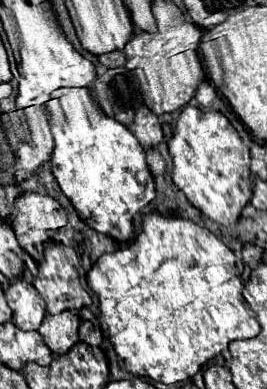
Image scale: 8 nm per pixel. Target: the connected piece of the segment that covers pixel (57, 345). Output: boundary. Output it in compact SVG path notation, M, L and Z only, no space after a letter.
M62 311L58 315L46 315L38 333L44 337L44 343L50 347L54 357L58 357L64 355L78 341L78 325L78 315Z

